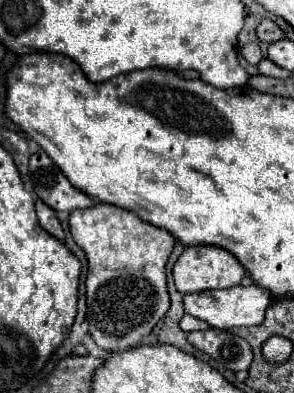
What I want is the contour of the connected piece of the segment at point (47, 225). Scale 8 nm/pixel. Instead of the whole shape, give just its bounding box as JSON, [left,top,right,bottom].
[35,200,65,240]

